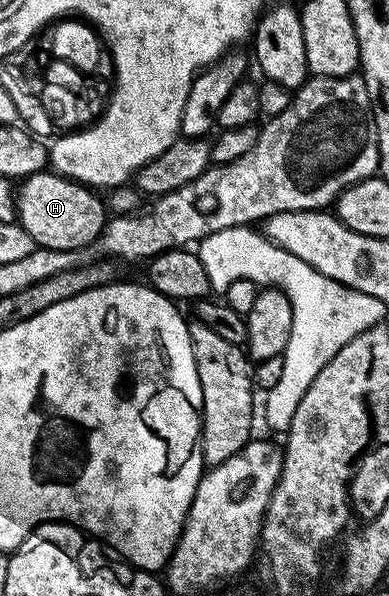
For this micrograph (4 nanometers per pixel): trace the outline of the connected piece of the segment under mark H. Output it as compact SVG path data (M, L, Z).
M47 169L38 171L37 174L29 176L18 184L17 222L25 229L25 233L29 233L29 237L33 237L36 247L58 251L79 251L87 247L103 232L103 227L109 218L109 211L104 200L102 198L99 200L95 195L98 194L92 188L77 183L65 175L52 173Z

